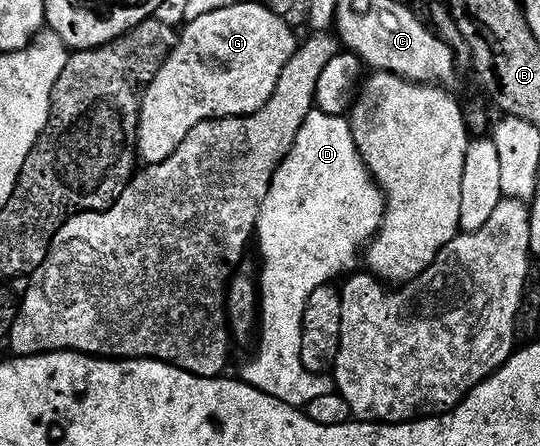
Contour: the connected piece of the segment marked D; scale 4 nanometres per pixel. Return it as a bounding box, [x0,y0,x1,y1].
[239,111,385,407]

